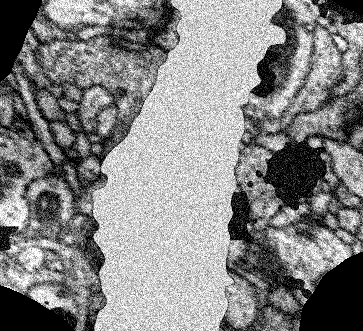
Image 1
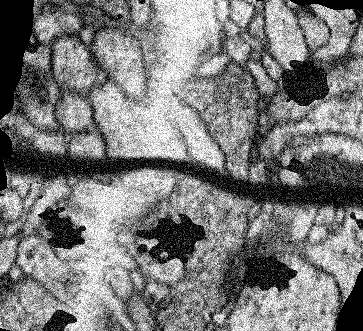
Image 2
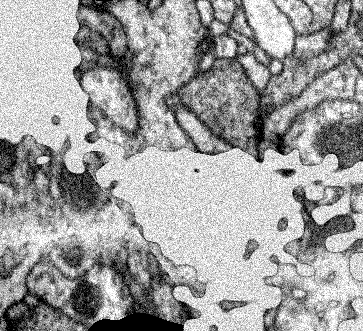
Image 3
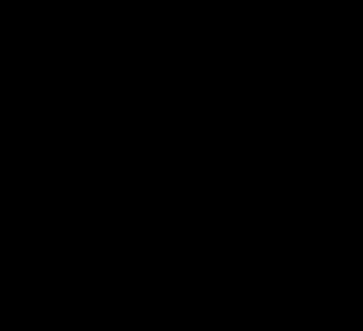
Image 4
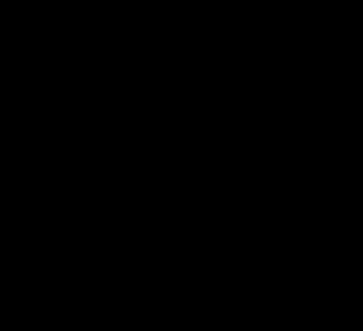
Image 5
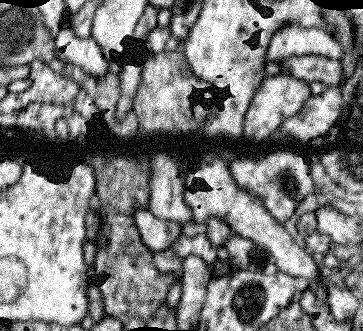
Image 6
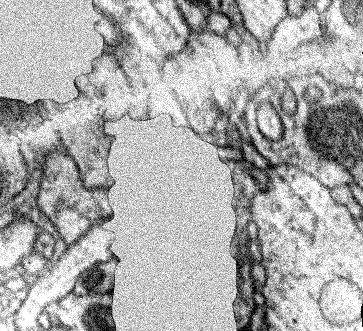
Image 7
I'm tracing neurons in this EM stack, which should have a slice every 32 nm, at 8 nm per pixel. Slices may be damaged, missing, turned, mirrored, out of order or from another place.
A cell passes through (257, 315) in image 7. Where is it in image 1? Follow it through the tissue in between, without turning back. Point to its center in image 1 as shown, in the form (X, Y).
(42, 29)

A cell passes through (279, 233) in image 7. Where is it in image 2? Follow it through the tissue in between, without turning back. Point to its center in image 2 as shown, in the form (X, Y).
(283, 314)

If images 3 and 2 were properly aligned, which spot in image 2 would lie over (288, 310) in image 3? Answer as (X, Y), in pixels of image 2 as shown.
(243, 310)

